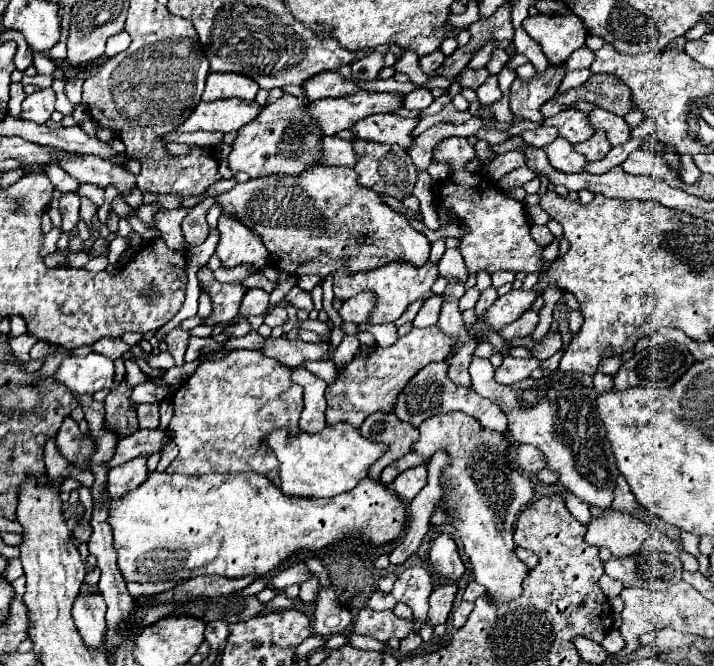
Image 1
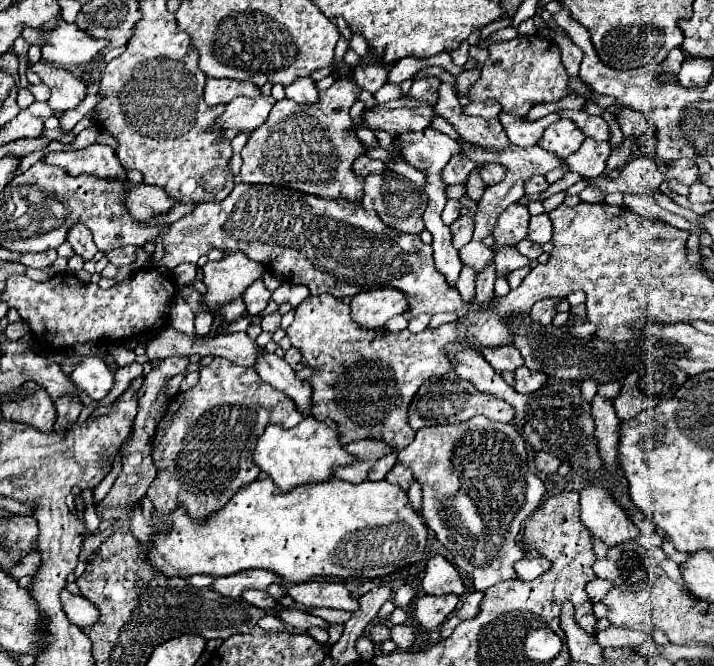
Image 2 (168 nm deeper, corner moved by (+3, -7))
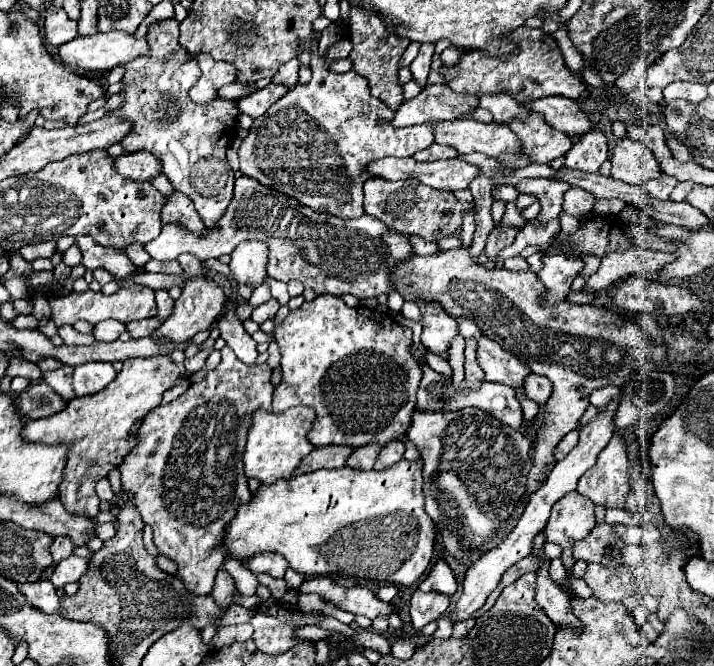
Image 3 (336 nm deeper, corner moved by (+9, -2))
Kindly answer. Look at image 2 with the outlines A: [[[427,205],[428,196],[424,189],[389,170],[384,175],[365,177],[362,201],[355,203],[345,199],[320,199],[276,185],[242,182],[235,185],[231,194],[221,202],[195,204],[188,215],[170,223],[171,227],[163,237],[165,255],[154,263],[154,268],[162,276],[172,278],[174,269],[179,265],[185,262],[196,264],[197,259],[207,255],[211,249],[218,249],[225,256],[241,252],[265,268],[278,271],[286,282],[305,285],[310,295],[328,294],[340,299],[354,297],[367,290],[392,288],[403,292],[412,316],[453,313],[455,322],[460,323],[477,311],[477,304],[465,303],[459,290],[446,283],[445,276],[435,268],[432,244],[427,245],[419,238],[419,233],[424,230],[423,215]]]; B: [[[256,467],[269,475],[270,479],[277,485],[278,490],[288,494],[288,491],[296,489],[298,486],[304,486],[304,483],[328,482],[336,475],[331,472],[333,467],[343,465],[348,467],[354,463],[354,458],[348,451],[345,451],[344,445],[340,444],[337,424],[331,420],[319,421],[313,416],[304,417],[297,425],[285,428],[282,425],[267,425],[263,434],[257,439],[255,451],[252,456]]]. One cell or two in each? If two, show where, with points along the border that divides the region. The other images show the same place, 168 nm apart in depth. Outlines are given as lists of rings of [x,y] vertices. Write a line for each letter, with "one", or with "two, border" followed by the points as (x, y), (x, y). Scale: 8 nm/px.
A: two, border (360, 202), (366, 210), (372, 210), (386, 225), (403, 232), (418, 234)
B: one

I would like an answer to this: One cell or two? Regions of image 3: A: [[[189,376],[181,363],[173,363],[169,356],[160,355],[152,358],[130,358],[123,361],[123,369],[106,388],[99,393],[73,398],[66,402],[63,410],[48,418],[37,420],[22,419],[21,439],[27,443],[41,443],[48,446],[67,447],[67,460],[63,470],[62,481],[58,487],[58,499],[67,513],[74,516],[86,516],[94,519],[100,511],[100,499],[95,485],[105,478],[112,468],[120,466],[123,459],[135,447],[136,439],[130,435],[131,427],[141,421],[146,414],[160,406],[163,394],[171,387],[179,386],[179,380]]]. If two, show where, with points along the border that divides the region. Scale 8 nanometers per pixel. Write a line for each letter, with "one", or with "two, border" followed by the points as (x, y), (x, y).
A: one

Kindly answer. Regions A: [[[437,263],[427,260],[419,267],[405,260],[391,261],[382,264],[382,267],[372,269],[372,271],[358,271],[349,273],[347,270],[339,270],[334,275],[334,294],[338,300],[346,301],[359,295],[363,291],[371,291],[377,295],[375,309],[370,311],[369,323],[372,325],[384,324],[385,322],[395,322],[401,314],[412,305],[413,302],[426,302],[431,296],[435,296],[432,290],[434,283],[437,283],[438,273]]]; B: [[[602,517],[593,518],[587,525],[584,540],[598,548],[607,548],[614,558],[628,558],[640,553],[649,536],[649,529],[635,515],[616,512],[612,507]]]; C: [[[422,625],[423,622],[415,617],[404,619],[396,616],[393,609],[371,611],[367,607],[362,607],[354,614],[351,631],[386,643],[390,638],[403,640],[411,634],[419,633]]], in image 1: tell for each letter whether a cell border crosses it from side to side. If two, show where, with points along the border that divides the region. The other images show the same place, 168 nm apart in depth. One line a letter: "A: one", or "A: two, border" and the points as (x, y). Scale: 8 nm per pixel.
A: one
B: one
C: one

